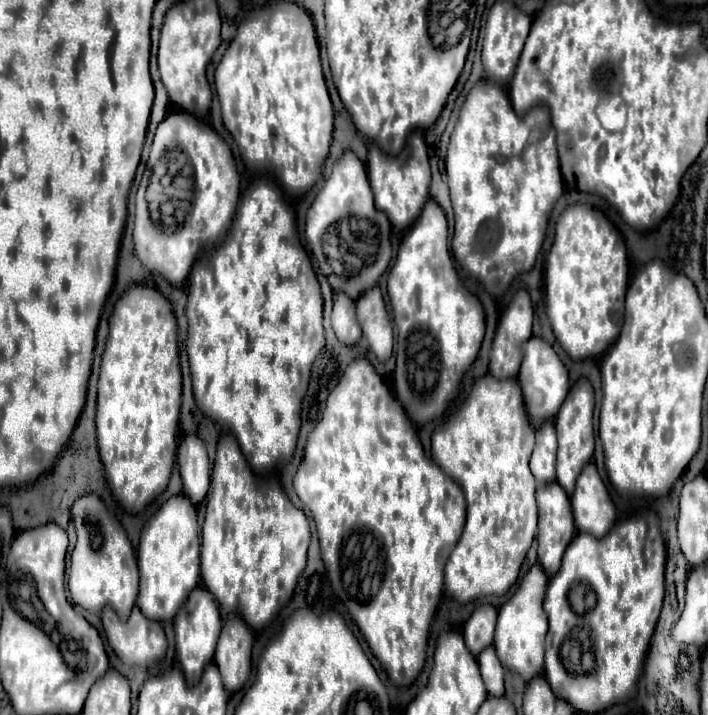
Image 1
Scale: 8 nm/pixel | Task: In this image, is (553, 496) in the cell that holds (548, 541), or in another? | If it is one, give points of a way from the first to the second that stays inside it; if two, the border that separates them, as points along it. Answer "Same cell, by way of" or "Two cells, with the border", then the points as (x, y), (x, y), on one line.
Same cell, by way of (544, 524)

